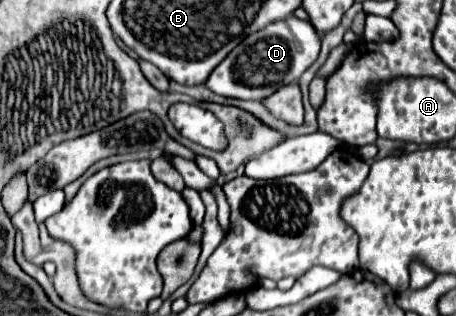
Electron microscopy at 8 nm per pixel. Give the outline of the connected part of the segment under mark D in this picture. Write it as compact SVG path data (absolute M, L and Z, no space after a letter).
M287 16L285 20L277 20L273 24L267 24L265 28L249 34L209 76L207 88L213 90L215 94L227 96L227 98L241 98L241 100L263 100L277 92L279 88L293 84L299 80L299 76L317 60L321 50L321 36L313 28L313 24L299 20L297 16Z

